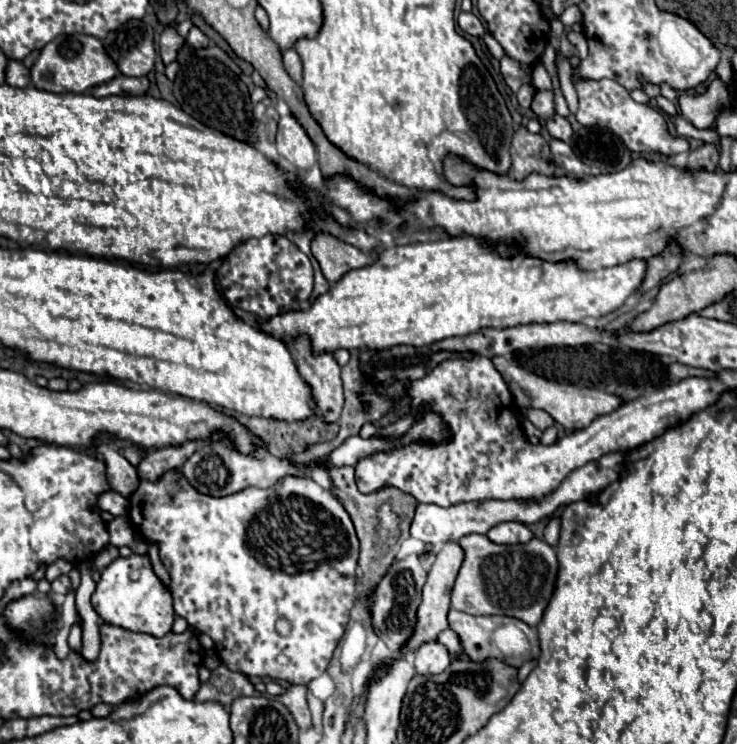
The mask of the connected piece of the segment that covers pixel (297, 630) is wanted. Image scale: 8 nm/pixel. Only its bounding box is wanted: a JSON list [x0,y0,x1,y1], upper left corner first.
[129,470,359,684]

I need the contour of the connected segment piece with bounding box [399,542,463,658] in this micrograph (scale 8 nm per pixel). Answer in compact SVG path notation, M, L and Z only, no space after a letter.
M447 542L437 554L435 554L435 562L429 570L429 576L427 576L427 582L423 586L423 598L421 598L421 604L417 608L417 624L415 624L415 630L413 630L413 636L405 642L405 646L401 648L401 656L399 658L405 658L407 654L411 654L413 650L417 650L421 644L425 642L431 642L439 636L439 632L447 630L449 628L449 622L447 622L447 612L451 608L451 602L449 602L449 594L451 594L451 588L453 588L453 582L457 578L457 570L461 568L461 558L463 558L463 550L457 546L457 542Z

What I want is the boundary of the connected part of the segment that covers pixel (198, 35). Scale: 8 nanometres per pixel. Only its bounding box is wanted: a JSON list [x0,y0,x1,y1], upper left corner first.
[187,26,209,48]

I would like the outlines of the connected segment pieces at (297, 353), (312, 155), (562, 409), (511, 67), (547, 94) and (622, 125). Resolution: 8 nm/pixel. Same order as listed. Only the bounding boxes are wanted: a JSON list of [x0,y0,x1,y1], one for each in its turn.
[[293,336,343,422],[275,116,317,172],[493,356,623,430],[501,58,531,92],[531,90,555,122],[573,78,689,158]]

